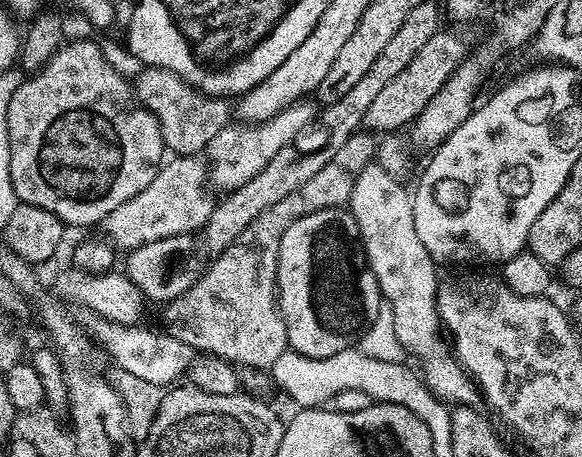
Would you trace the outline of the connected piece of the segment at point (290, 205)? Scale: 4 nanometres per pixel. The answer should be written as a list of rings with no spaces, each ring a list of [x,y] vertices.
[[[366,129],[355,131],[316,177],[304,181],[296,193],[288,193],[288,197],[264,209],[264,213],[260,213],[228,249],[220,252],[215,258],[218,260],[211,267],[209,264],[186,292],[165,304],[168,331],[198,353],[218,355],[238,365],[251,363],[265,369],[273,365],[280,352],[278,339],[280,343],[280,337],[286,334],[286,322],[278,306],[280,241],[292,221],[320,209],[346,207],[356,179],[375,159],[375,136]]]

